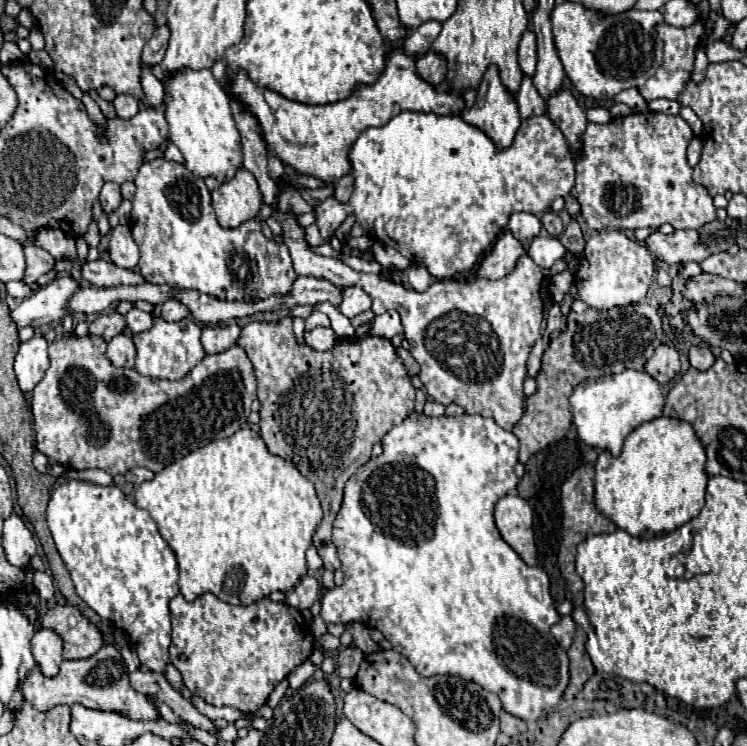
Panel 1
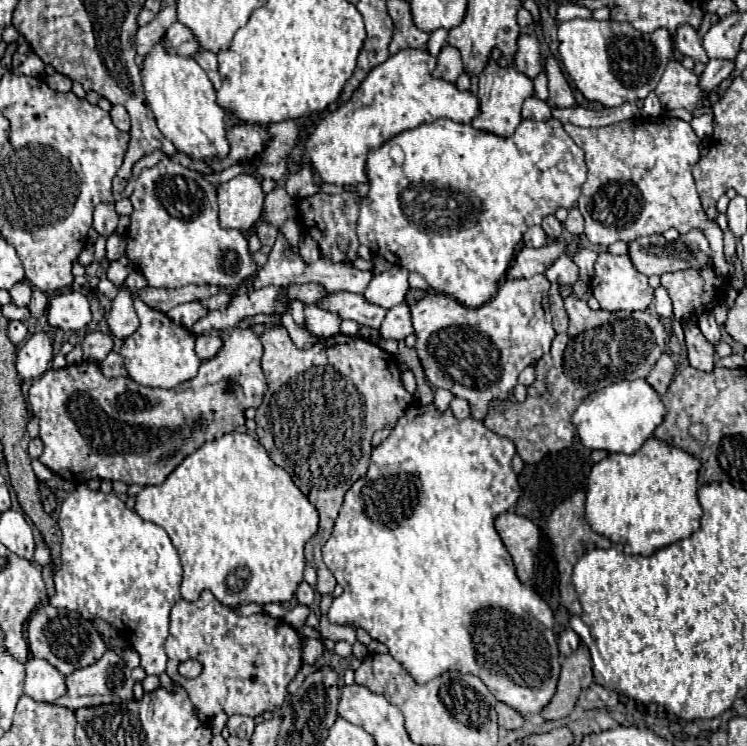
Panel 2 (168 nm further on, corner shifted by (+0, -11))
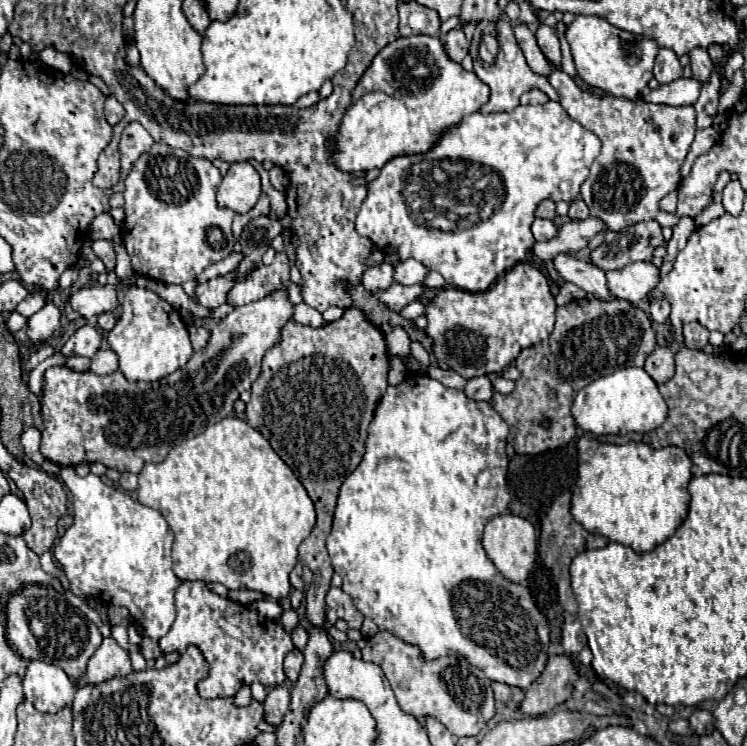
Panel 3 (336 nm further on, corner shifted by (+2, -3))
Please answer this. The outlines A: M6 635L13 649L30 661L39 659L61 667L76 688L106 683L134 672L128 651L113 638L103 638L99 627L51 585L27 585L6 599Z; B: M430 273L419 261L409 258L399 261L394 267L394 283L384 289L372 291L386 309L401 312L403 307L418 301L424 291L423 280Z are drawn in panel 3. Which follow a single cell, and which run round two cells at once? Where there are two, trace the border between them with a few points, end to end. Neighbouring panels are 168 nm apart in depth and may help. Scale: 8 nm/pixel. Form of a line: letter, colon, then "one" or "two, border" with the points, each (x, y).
A: two, border (103, 638), (88, 659), (82, 672), (74, 681)
B: two, border (394, 282), (404, 285), (421, 284)

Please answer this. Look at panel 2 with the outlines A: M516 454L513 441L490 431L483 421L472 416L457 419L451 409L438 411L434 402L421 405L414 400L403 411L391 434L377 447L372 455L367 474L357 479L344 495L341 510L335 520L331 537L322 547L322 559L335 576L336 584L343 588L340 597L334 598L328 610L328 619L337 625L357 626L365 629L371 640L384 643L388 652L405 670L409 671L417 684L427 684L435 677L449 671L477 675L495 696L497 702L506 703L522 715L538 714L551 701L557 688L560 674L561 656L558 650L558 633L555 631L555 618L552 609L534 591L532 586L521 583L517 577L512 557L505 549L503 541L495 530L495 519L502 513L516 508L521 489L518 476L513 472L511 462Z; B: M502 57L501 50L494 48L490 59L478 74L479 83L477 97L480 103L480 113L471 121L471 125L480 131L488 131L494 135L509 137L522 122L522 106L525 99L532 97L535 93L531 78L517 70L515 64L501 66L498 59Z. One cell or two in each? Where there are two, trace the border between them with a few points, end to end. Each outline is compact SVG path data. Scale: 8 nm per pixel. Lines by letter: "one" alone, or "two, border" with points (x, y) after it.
A: one
B: one

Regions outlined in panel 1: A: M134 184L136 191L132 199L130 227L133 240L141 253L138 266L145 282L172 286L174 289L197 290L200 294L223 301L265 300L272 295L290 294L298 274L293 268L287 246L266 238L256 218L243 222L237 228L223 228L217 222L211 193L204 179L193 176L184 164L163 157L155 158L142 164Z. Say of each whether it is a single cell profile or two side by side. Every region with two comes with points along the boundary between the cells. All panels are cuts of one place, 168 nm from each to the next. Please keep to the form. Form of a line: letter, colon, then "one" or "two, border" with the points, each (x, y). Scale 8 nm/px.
A: one

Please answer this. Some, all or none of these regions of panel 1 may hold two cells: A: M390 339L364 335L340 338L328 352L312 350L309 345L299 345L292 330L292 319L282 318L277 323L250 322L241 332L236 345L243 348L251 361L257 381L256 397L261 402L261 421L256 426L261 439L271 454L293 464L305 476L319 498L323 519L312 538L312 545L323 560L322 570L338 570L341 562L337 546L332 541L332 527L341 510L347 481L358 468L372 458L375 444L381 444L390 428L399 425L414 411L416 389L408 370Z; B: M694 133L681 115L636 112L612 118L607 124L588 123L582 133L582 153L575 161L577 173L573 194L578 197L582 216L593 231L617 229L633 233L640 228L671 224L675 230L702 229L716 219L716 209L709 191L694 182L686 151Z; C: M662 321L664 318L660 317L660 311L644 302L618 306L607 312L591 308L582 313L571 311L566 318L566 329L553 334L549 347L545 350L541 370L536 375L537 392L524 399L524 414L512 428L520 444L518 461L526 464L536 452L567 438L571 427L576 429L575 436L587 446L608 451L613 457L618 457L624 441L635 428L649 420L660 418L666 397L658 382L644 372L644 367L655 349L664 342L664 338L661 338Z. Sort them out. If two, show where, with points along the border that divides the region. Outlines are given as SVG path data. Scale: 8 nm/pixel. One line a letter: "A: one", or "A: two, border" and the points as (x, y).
A: one
B: one
C: two, border (643, 371), (626, 368), (608, 376), (581, 381), (569, 397), (573, 426)

